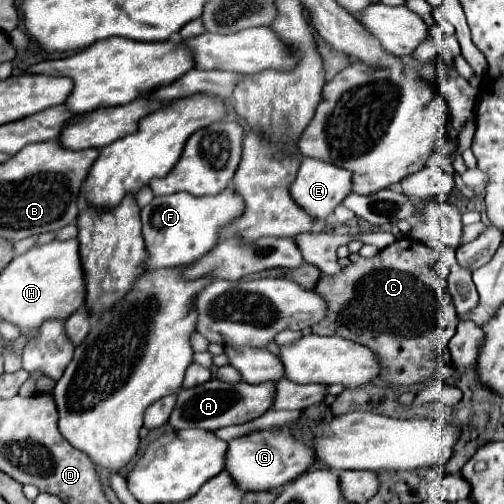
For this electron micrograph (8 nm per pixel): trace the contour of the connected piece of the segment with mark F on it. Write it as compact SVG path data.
M225 189L209 197L195 197L189 193L153 197L153 201L141 209L143 239L147 249L147 259L143 263L143 269L195 263L195 259L201 259L207 251L215 247L217 231L227 223L231 223L241 213L243 213L243 199L235 195L233 189Z

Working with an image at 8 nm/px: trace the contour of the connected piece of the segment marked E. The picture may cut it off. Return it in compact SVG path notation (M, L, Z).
M303 159L299 173L295 177L295 181L289 187L289 193L293 197L293 201L303 207L315 221L325 223L327 227L333 227L333 211L339 203L343 203L343 199L351 193L351 173L335 167L331 163L319 161L319 159Z

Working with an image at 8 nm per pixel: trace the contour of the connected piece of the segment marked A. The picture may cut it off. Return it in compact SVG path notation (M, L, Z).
M211 379L207 383L189 387L189 389L181 389L177 393L177 403L175 409L169 417L169 425L173 429L205 429L205 431L213 431L219 427L227 427L227 425L239 425L239 423L247 423L253 421L255 417L263 415L271 403L273 403L273 393L275 393L275 383L259 383L259 385L251 385L251 383L223 383L219 379Z

